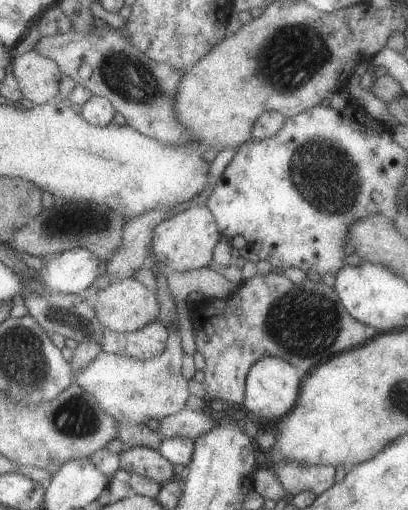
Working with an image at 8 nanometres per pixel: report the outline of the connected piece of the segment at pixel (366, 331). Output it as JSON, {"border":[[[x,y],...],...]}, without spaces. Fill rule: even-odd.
{"border":[[[273,271],[267,274],[256,273],[251,278],[242,280],[238,288],[225,299],[204,299],[196,303],[193,309],[186,300],[186,306],[192,315],[195,348],[205,360],[205,367],[202,369],[205,399],[222,400],[228,405],[240,404],[243,401],[245,376],[259,358],[276,357],[285,360],[303,375],[330,358],[322,356],[324,348],[326,354],[337,355],[339,352],[364,344],[378,332],[375,328],[354,320],[346,312],[333,286],[328,288],[320,281],[310,280],[302,281],[302,284],[292,283],[285,275],[278,275]]]}

